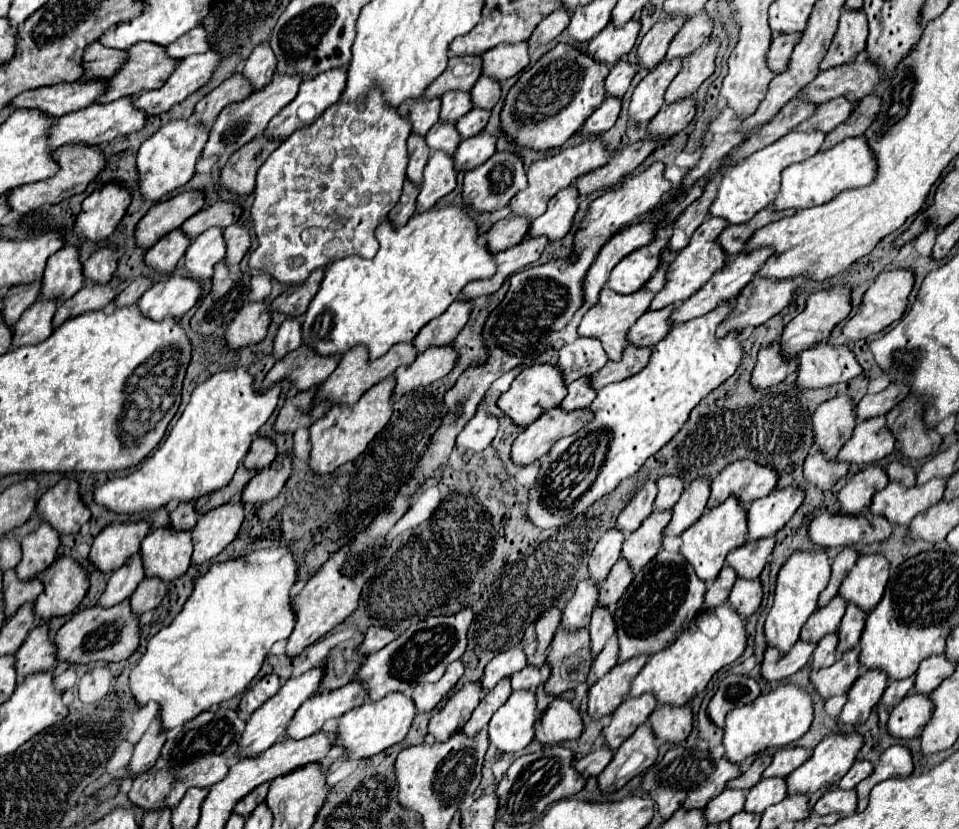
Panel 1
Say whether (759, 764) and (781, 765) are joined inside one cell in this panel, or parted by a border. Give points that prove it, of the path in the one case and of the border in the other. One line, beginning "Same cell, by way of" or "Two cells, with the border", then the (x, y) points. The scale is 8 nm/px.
Two cells, with the border (762, 778), (763, 771), (765, 771), (765, 769), (771, 764), (771, 761), (773, 760), (772, 753)

